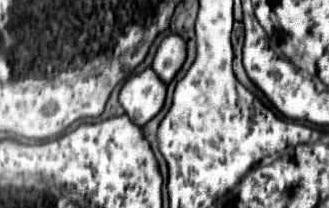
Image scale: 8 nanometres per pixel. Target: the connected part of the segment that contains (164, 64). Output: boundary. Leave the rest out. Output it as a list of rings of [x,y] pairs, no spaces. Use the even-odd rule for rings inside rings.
[[[167,35],[155,53],[151,69],[159,75],[163,83],[169,83],[183,63],[185,63],[185,41],[179,35]]]

